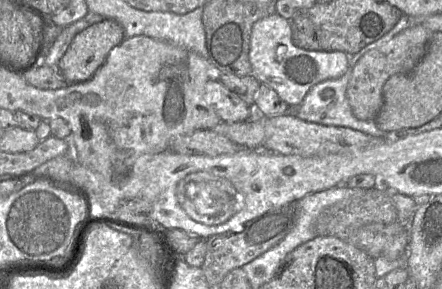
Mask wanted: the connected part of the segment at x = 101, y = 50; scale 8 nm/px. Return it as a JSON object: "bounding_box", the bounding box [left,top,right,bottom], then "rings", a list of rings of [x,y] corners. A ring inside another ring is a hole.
{"bounding_box":[59,19,125,84],"rings":[[[104,19],[94,23],[79,32],[67,48],[59,62],[59,74],[70,84],[78,84],[95,77],[96,73],[105,65],[112,49],[125,39],[124,28],[113,19]]]}

